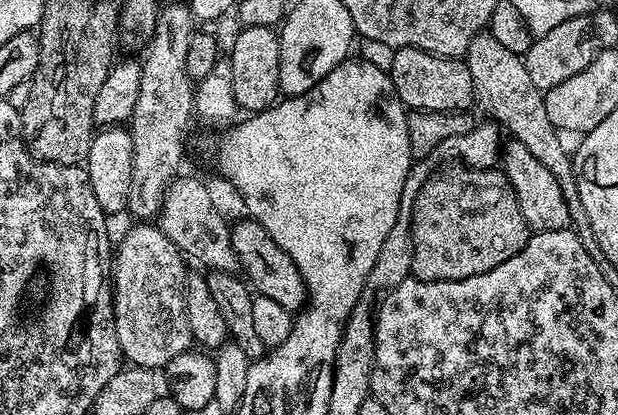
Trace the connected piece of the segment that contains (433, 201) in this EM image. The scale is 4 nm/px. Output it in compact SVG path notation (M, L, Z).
M500 168L464 170L453 182L432 180L421 188L414 199L415 207L411 210L413 218L414 261L412 276L419 281L458 281L471 275L483 275L499 263L507 263L530 239L529 224L519 211L515 191Z

